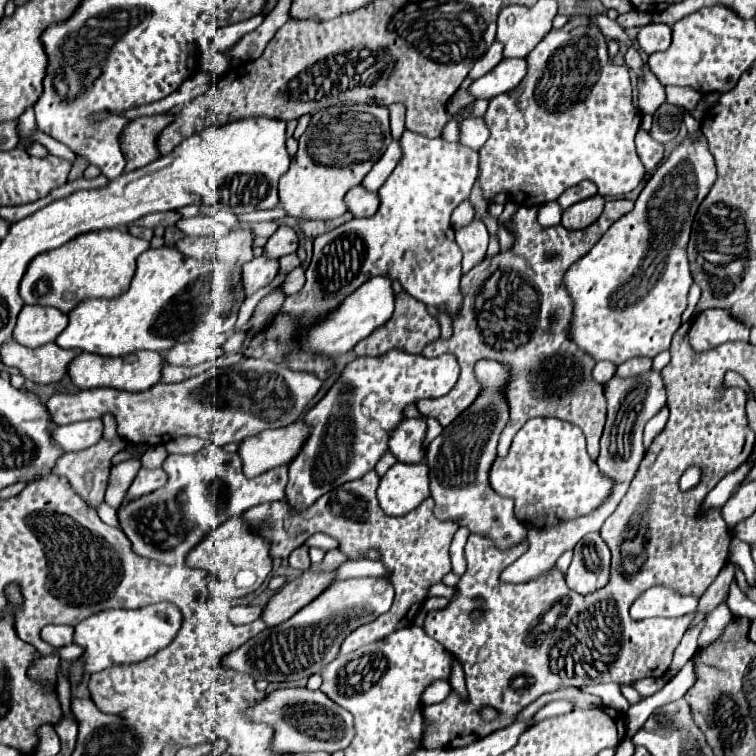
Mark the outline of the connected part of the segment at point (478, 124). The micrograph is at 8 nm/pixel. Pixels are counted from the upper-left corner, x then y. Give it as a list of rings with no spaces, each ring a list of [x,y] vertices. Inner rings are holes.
[[[471,118],[461,122],[459,126],[459,144],[471,148],[471,150],[479,150],[489,138],[489,130],[485,126],[485,122],[481,122],[481,118]]]

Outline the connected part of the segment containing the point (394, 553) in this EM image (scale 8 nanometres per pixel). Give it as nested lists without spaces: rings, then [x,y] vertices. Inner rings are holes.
[[[371,470],[363,478],[345,482],[343,486],[323,494],[307,510],[295,512],[285,500],[281,500],[281,502],[259,504],[241,514],[241,518],[249,524],[249,530],[257,536],[263,536],[271,544],[273,558],[287,558],[315,532],[325,532],[333,536],[339,542],[339,550],[351,560],[363,558],[369,550],[377,550],[381,554],[381,562],[389,572],[389,582],[395,588],[393,606],[377,620],[353,630],[341,644],[339,654],[349,654],[365,644],[385,638],[389,632],[409,626],[413,622],[413,614],[425,602],[429,588],[441,582],[447,572],[451,572],[449,547],[459,528],[457,522],[437,520],[433,516],[433,498],[425,498],[421,506],[411,510],[411,514],[407,516],[399,516],[399,518],[387,516],[381,510],[375,496],[379,481],[377,472]]]

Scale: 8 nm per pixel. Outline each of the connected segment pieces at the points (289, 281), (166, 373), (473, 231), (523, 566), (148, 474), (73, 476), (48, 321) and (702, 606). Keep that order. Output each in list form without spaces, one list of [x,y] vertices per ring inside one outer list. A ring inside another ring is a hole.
[[[297,266],[295,270],[291,270],[291,272],[287,274],[285,284],[283,284],[283,292],[285,292],[287,296],[289,296],[289,294],[295,294],[295,292],[299,292],[299,290],[303,288],[303,284],[305,284],[305,272],[303,272],[301,266]]]
[[[165,366],[163,368],[163,376],[161,376],[161,382],[179,382],[179,380],[185,380],[191,376],[189,372],[191,368],[181,368],[181,366]]]
[[[473,220],[465,228],[455,232],[455,242],[463,252],[463,270],[469,272],[478,263],[478,256],[485,255],[489,244],[489,230],[483,222]]]
[[[589,514],[589,516],[581,516],[581,518],[577,518],[577,520],[573,520],[573,522],[567,522],[567,524],[561,524],[561,526],[557,526],[557,528],[551,528],[551,530],[537,530],[537,528],[533,528],[533,526],[529,526],[527,522],[525,522],[525,526],[527,526],[527,530],[529,530],[529,548],[527,548],[527,552],[519,558],[519,560],[515,560],[511,566],[507,566],[503,572],[501,572],[501,580],[503,582],[509,582],[509,584],[523,584],[523,582],[529,582],[529,580],[533,580],[533,578],[539,578],[541,574],[545,574],[545,572],[549,572],[551,570],[551,566],[555,566],[555,562],[557,562],[557,558],[561,556],[561,554],[565,554],[567,550],[573,550],[573,546],[579,542],[579,538],[583,538],[585,534],[589,534],[589,532],[597,532],[599,528],[601,528],[601,524],[607,520],[607,516],[609,514]]]
[[[141,468],[139,474],[137,474],[137,478],[133,480],[133,484],[131,484],[131,488],[129,488],[123,504],[129,504],[129,502],[133,502],[133,500],[137,500],[137,498],[141,498],[145,494],[155,492],[165,482],[167,482],[167,478],[165,478],[165,472],[161,468],[155,468],[155,470]]]
[[[123,438],[115,440],[101,440],[95,446],[81,450],[81,452],[69,452],[57,458],[53,466],[53,474],[65,476],[71,486],[81,494],[81,498],[91,506],[99,508],[105,500],[105,486],[107,486],[107,476],[111,468],[111,458],[125,448]]]
[[[23,306],[17,316],[13,330],[13,340],[27,348],[37,348],[41,344],[53,342],[65,328],[67,314],[49,306]]]
[[[729,562],[729,564],[721,570],[721,574],[717,576],[717,580],[709,586],[709,590],[701,596],[699,606],[697,606],[697,612],[709,614],[711,610],[715,610],[715,608],[721,604],[723,596],[729,592],[729,584],[731,584],[733,578],[735,578],[735,564]]]

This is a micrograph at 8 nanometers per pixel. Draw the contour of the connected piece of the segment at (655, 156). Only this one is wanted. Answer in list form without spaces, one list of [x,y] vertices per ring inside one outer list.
[[[639,130],[635,137],[635,144],[639,158],[645,166],[645,170],[653,170],[661,158],[663,158],[663,144],[655,142],[649,132]]]

